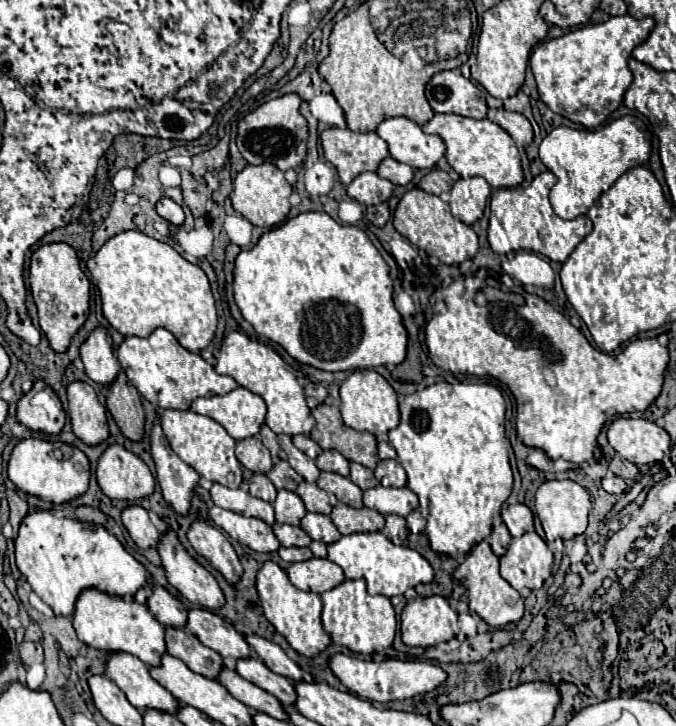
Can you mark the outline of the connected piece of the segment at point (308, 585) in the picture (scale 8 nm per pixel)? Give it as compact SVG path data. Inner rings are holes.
M309 559L303 563L293 563L287 569L291 583L303 591L325 593L345 581L343 569L329 559Z

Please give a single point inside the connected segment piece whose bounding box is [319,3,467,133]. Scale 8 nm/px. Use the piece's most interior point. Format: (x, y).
(371, 85)

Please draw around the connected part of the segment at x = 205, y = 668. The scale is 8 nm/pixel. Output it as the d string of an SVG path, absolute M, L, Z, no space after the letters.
M175 627L165 629L165 641L167 641L167 653L181 659L193 673L199 673L207 679L217 681L221 669L225 667L223 657L215 655L209 647L203 647L195 635L191 635L187 629L179 631Z

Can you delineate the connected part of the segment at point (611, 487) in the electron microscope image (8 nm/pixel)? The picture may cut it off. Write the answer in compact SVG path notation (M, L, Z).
M607 475L607 477L603 479L603 487L605 487L609 493L617 493L617 495L623 495L623 493L627 491L627 483L625 483L621 477L617 477L617 475Z

